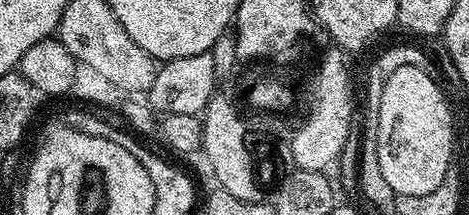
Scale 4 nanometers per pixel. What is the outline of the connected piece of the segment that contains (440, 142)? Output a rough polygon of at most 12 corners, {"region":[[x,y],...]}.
{"region":[[426,74],[384,84],[380,171],[396,194],[434,191],[450,118]]}

